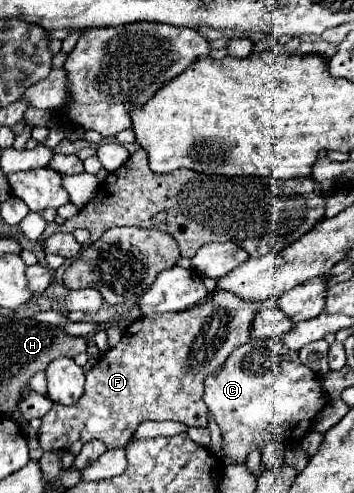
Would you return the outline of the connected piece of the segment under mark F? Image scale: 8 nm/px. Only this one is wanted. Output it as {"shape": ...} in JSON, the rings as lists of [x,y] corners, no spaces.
{"shape":[[[219,291],[197,307],[169,313],[169,315],[149,315],[137,319],[129,325],[117,343],[109,349],[99,363],[87,373],[85,393],[75,405],[53,405],[53,409],[43,417],[39,431],[39,443],[43,451],[61,449],[73,441],[91,441],[101,439],[109,449],[125,445],[137,427],[143,421],[179,421],[185,425],[207,427],[209,411],[203,403],[203,381],[207,375],[217,371],[229,353],[241,343],[249,341],[251,325],[263,307],[269,307],[271,301],[245,301],[231,291]]]}

